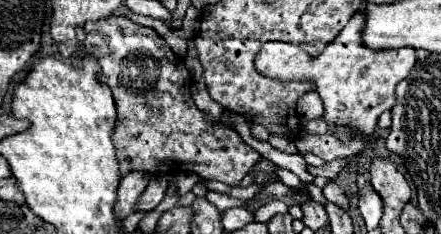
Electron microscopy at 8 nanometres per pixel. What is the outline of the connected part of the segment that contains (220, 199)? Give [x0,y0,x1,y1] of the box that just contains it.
[207,192,247,210]

